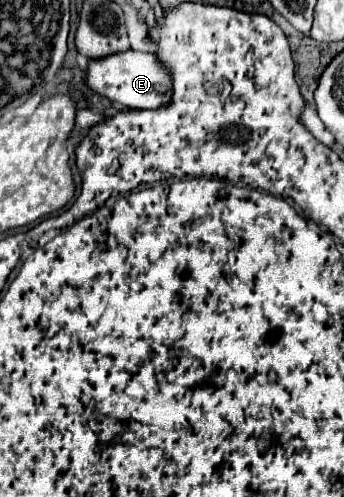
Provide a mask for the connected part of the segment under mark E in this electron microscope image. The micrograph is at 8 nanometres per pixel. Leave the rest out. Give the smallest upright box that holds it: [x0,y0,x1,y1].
[86,49,172,109]

